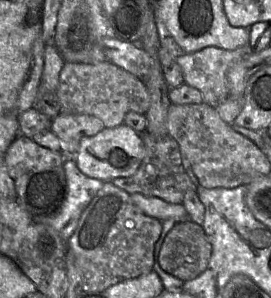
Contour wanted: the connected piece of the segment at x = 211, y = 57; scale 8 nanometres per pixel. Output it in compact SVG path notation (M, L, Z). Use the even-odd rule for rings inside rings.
M163 30L161 33L161 46L169 52L172 58L181 67L184 83L200 90L204 102L215 108L229 98L227 80L229 69L252 51L248 45L234 50L206 47L193 53L187 53L176 43L171 35L163 32Z

